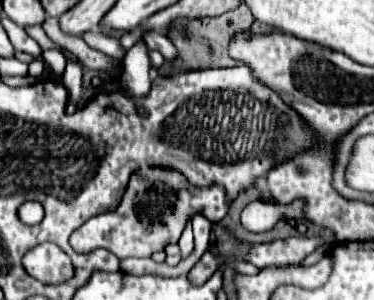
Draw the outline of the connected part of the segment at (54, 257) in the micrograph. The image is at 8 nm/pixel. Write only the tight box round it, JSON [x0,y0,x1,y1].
[24,244,74,284]

